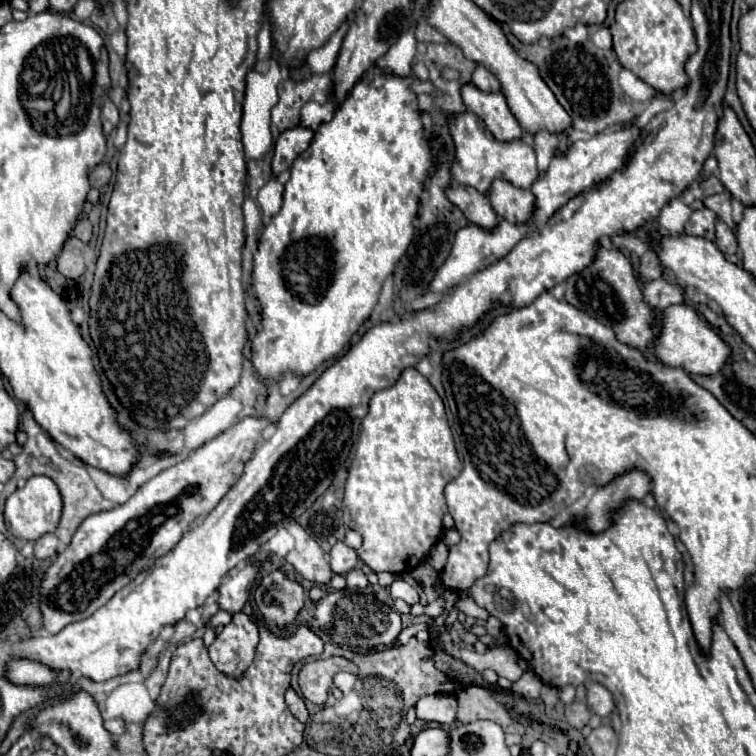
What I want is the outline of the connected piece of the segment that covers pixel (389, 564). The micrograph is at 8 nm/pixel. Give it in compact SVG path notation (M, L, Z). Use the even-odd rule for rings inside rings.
M406 368L394 386L372 396L370 410L361 427L356 454L344 486L344 524L364 538L358 556L366 562L366 566L374 572L408 572L426 558L430 546L440 538L442 516L446 514L444 486L462 470L444 404L432 384L416 368Z

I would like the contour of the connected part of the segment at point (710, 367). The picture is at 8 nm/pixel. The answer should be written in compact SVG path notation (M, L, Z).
M682 302L668 306L660 312L660 338L656 340L656 356L662 364L682 368L688 374L702 374L702 376L714 376L718 374L724 364L730 360L732 348L722 336L694 310L694 306Z

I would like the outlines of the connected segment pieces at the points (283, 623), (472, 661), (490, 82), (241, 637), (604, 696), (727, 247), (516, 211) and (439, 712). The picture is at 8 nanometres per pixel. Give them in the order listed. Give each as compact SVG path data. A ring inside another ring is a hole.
M274 570L272 574L262 578L262 588L264 590L276 590L278 588L278 606L266 606L262 598L256 596L256 606L260 608L262 620L272 628L272 622L276 628L284 630L294 624L296 616L304 608L304 588L290 580L282 570Z
M464 648L460 652L460 660L464 664L472 666L478 672L482 672L486 668L492 668L492 670L498 672L498 676L504 676L510 682L516 682L522 676L522 670L516 664L516 658L514 658L514 654L512 654L510 648L490 648L484 654L478 654L476 650Z
M482 64L476 66L476 70L472 74L472 84L478 86L480 90L484 90L484 92L498 92L500 90L498 78L488 68L484 68Z
M238 612L232 622L226 624L218 634L214 644L208 648L214 666L230 676L242 678L244 670L252 664L258 646L258 626L252 616Z
M588 684L588 694L586 694L586 704L592 714L596 716L608 716L614 710L614 698L612 694L600 686L600 684Z
M716 220L716 246L724 254L734 254L738 250L738 242L732 228L728 228L722 220Z
M494 180L488 190L488 200L494 212L508 222L524 222L532 214L532 192L516 188L506 180Z
M426 694L416 702L416 718L452 724L456 720L458 700L452 694Z

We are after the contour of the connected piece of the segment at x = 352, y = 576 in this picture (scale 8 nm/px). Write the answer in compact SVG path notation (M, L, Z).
M354 568L354 570L350 570L346 574L346 582L348 582L348 588L360 588L362 590L362 588L368 586L366 574L362 570L358 570L358 568Z

